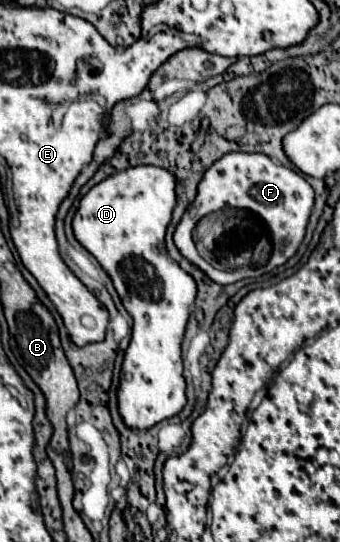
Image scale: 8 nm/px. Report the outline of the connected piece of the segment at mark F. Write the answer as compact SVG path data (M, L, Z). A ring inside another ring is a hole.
M228 153L222 159L218 159L206 173L204 179L198 185L198 195L194 203L184 213L182 221L176 227L174 243L180 249L180 253L190 259L196 267L200 267L212 281L220 285L236 283L244 277L258 277L262 273L272 271L274 267L284 265L302 245L306 227L310 221L310 213L314 207L314 189L312 185L294 169L288 169L280 163L274 163L264 153ZM220 207L244 207L248 211L256 211L270 227L272 231L272 259L264 263L262 267L240 267L232 271L223 271L208 267L204 259L200 259L194 243L192 243L192 227L208 213L218 211Z

